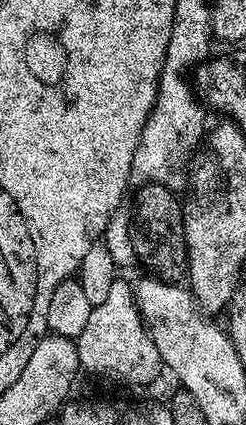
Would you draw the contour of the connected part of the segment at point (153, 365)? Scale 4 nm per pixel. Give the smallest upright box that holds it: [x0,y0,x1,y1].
[76,278,164,384]

